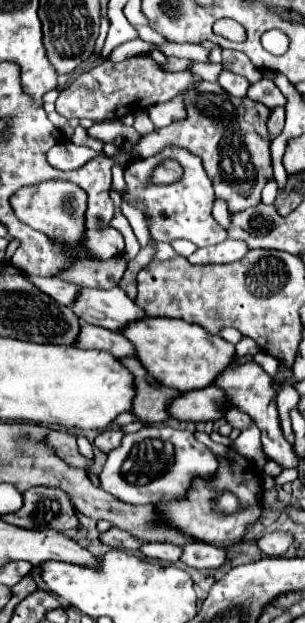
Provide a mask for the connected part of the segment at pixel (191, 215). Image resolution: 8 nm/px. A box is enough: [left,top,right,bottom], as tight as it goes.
[124,149,227,247]

